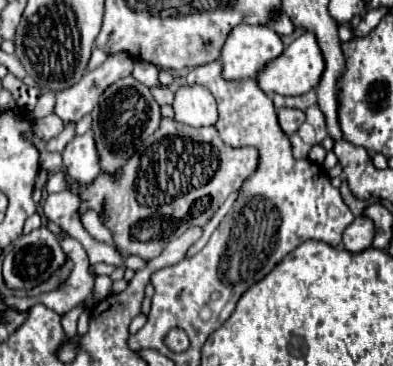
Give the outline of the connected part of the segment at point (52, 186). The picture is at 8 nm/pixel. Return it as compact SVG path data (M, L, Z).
M63 173L51 175L49 181L47 181L47 185L45 185L45 189L47 189L49 193L59 193L59 191L67 189L67 185L65 185L65 181L63 181Z

